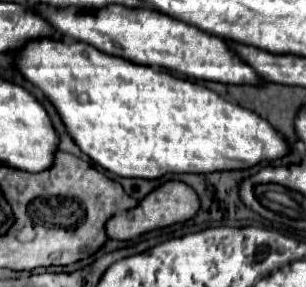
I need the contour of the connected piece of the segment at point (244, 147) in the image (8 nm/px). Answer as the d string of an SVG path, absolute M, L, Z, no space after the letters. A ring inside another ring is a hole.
M36 40L18 52L16 66L50 98L82 152L116 176L156 180L164 174L246 170L264 160L278 160L290 150L286 138L270 122L234 102L224 100L206 86L188 78L172 76L166 70L138 66L124 58L108 56L84 42Z

